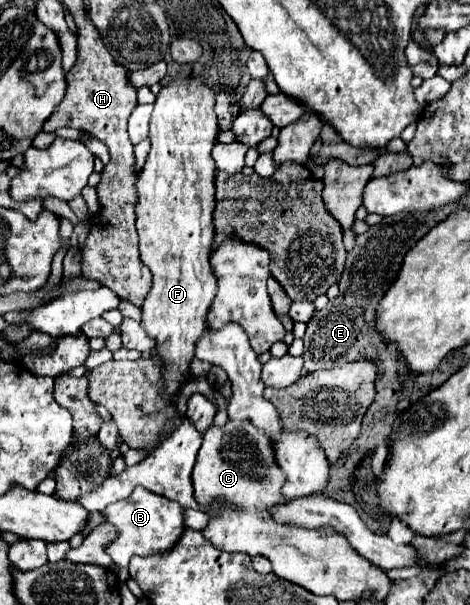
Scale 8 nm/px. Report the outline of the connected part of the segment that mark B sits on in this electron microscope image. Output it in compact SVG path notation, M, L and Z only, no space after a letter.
M135 487L135 491L117 503L111 503L109 507L105 507L103 517L105 523L111 523L117 529L117 539L113 539L113 543L109 543L107 555L111 555L113 563L121 567L119 573L119 581L127 581L127 565L129 559L133 555L153 555L153 553L165 553L169 551L177 539L181 537L185 525L183 525L183 507L179 503L173 503L171 499L163 499L161 495L153 495L151 491L145 491L145 487Z

